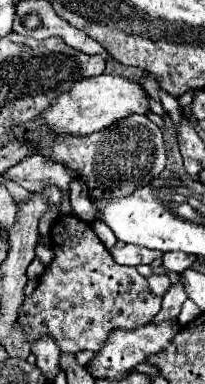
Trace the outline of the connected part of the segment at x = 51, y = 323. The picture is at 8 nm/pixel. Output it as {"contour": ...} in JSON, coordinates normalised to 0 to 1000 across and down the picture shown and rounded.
{"contour":[[[327,557],[288,563],[259,594],[249,594],[249,625],[259,625],[249,646],[268,651],[268,672],[190,724],[190,745],[171,750],[171,760],[141,776],[122,776],[93,807],[83,844],[122,859],[141,891],[180,880],[180,870],[220,870],[229,859],[229,870],[268,880],[298,917],[356,917],[356,922],[395,911],[483,917],[551,859],[649,859],[727,844],[766,823],[766,813],[785,807],[785,776],[727,755],[717,724],[698,724],[649,693],[580,693],[551,677],[541,656],[512,646],[512,635],[463,615],[434,578],[356,557]]]}

